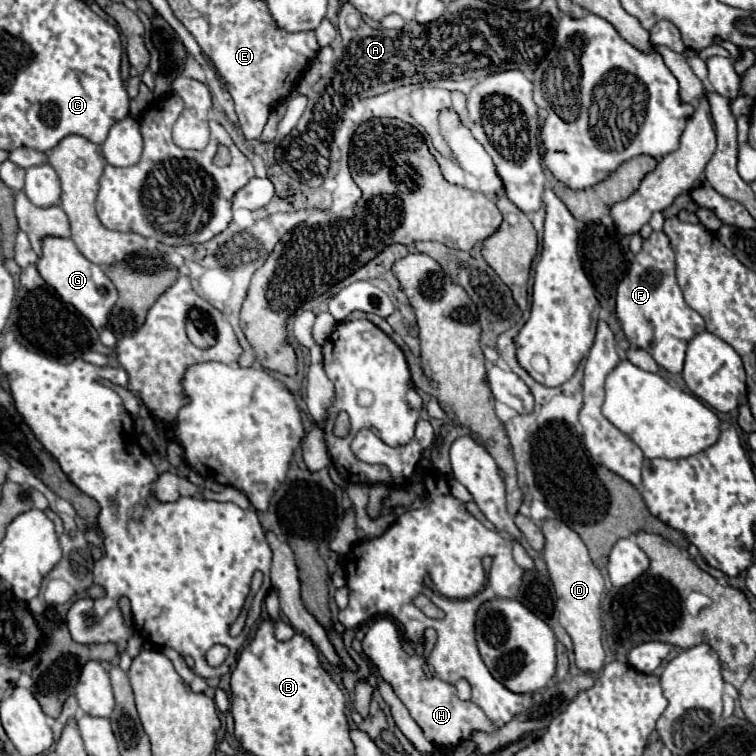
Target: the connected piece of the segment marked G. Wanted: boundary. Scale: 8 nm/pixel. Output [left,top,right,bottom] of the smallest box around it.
[37,236,119,330]

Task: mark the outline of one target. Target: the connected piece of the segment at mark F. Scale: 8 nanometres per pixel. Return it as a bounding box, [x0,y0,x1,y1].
[615,232,705,374]

